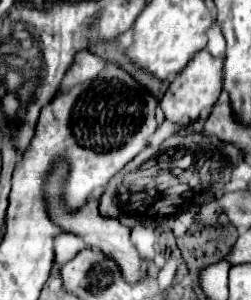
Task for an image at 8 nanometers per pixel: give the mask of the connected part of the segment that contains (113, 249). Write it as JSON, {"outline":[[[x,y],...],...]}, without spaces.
{"outline":[[[58,159],[48,175],[48,181],[46,181],[46,195],[44,195],[44,201],[46,201],[46,211],[50,215],[50,219],[56,223],[56,225],[62,225],[62,229],[74,233],[74,235],[80,235],[82,241],[86,243],[88,249],[98,249],[102,251],[108,259],[112,259],[118,267],[120,267],[120,273],[122,273],[122,279],[124,281],[130,281],[130,283],[138,283],[142,279],[148,277],[148,269],[146,269],[146,259],[138,253],[138,249],[132,245],[130,241],[130,229],[126,225],[122,225],[116,217],[106,217],[100,213],[98,205],[100,205],[100,199],[98,197],[90,197],[82,207],[78,209],[66,209],[66,203],[64,203],[64,181],[66,181],[66,173],[70,171],[68,163],[64,159]]]}

